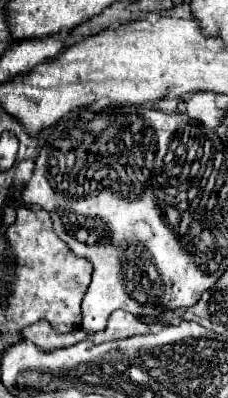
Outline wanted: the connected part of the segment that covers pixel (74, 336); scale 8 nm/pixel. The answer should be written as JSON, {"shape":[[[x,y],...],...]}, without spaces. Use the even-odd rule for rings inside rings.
{"shape":[[[43,318],[39,320],[37,324],[33,324],[31,328],[23,330],[23,338],[25,340],[31,340],[37,348],[43,348],[45,352],[51,352],[55,348],[65,348],[65,346],[71,346],[71,344],[77,344],[81,340],[85,340],[89,334],[83,332],[83,330],[75,330],[71,334],[57,334],[51,330],[49,322]]]}

